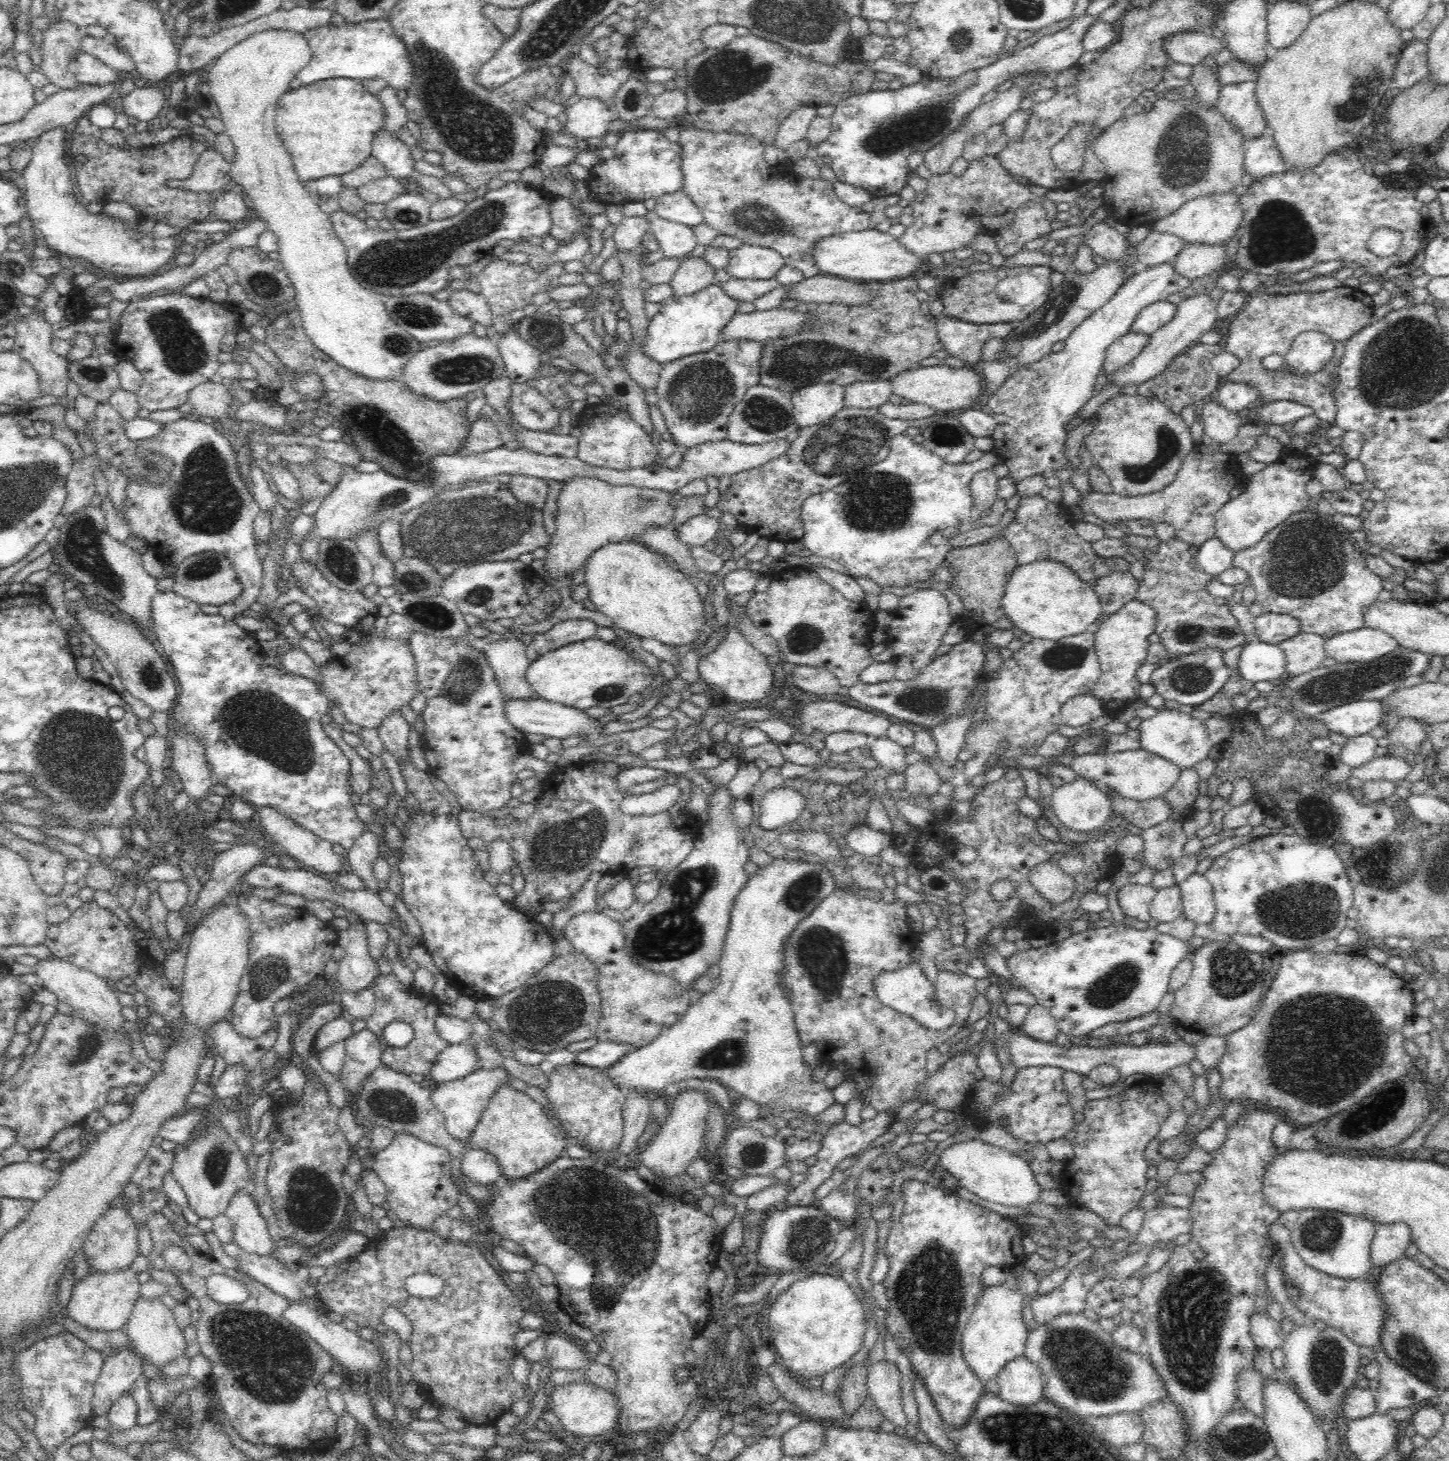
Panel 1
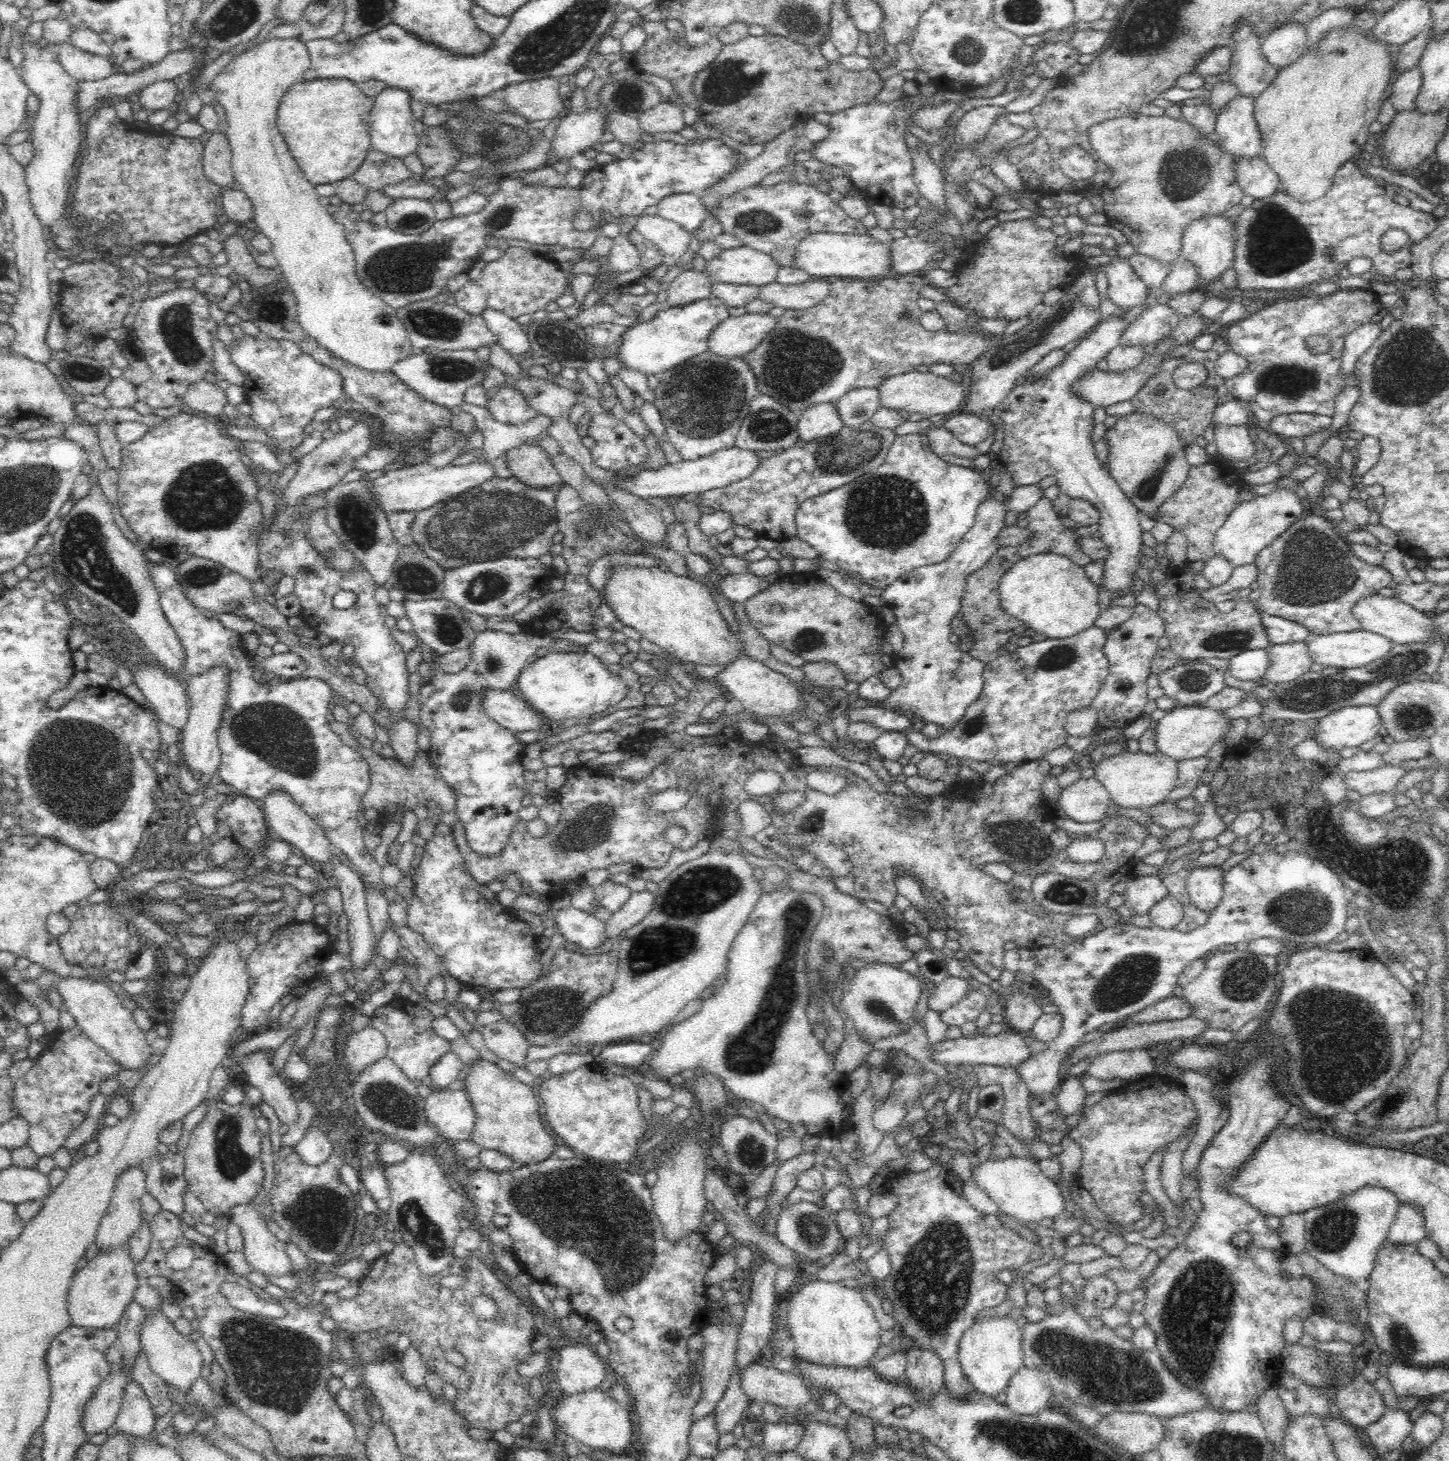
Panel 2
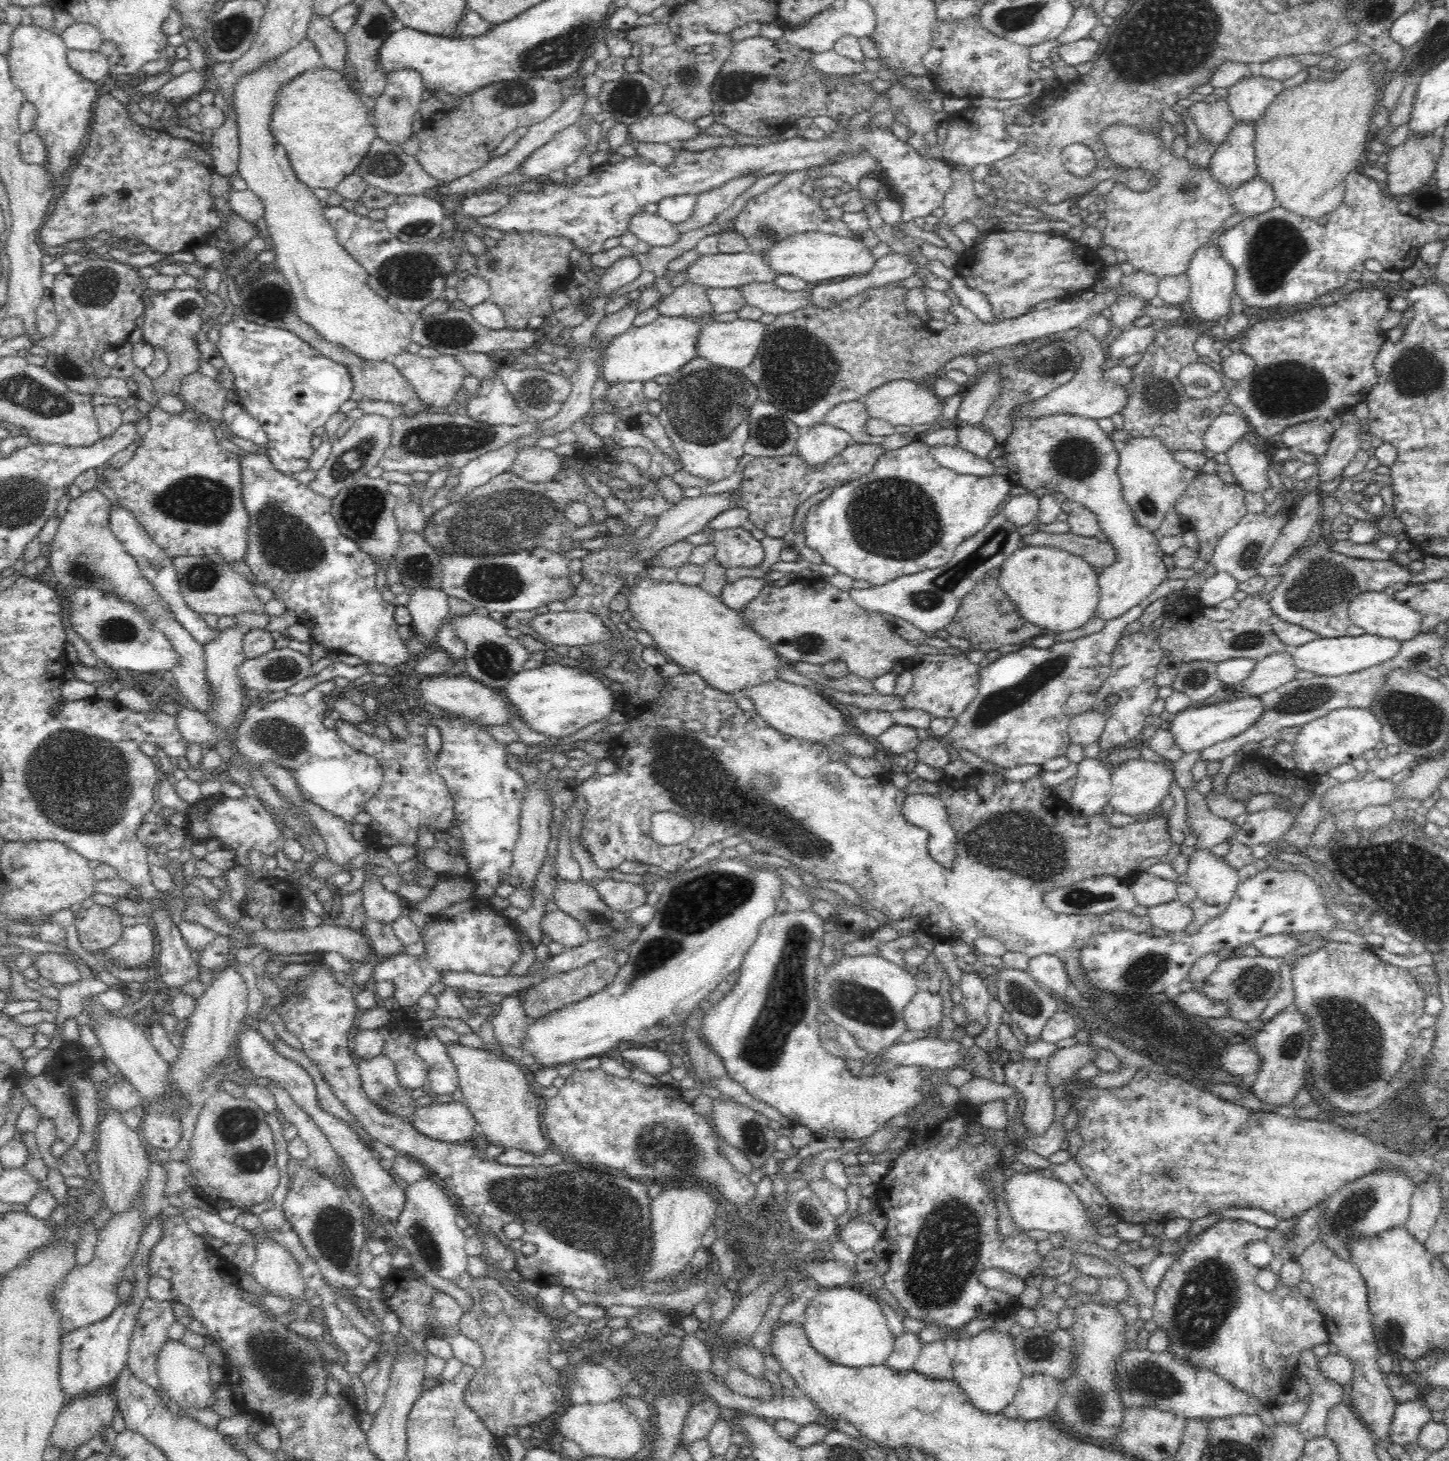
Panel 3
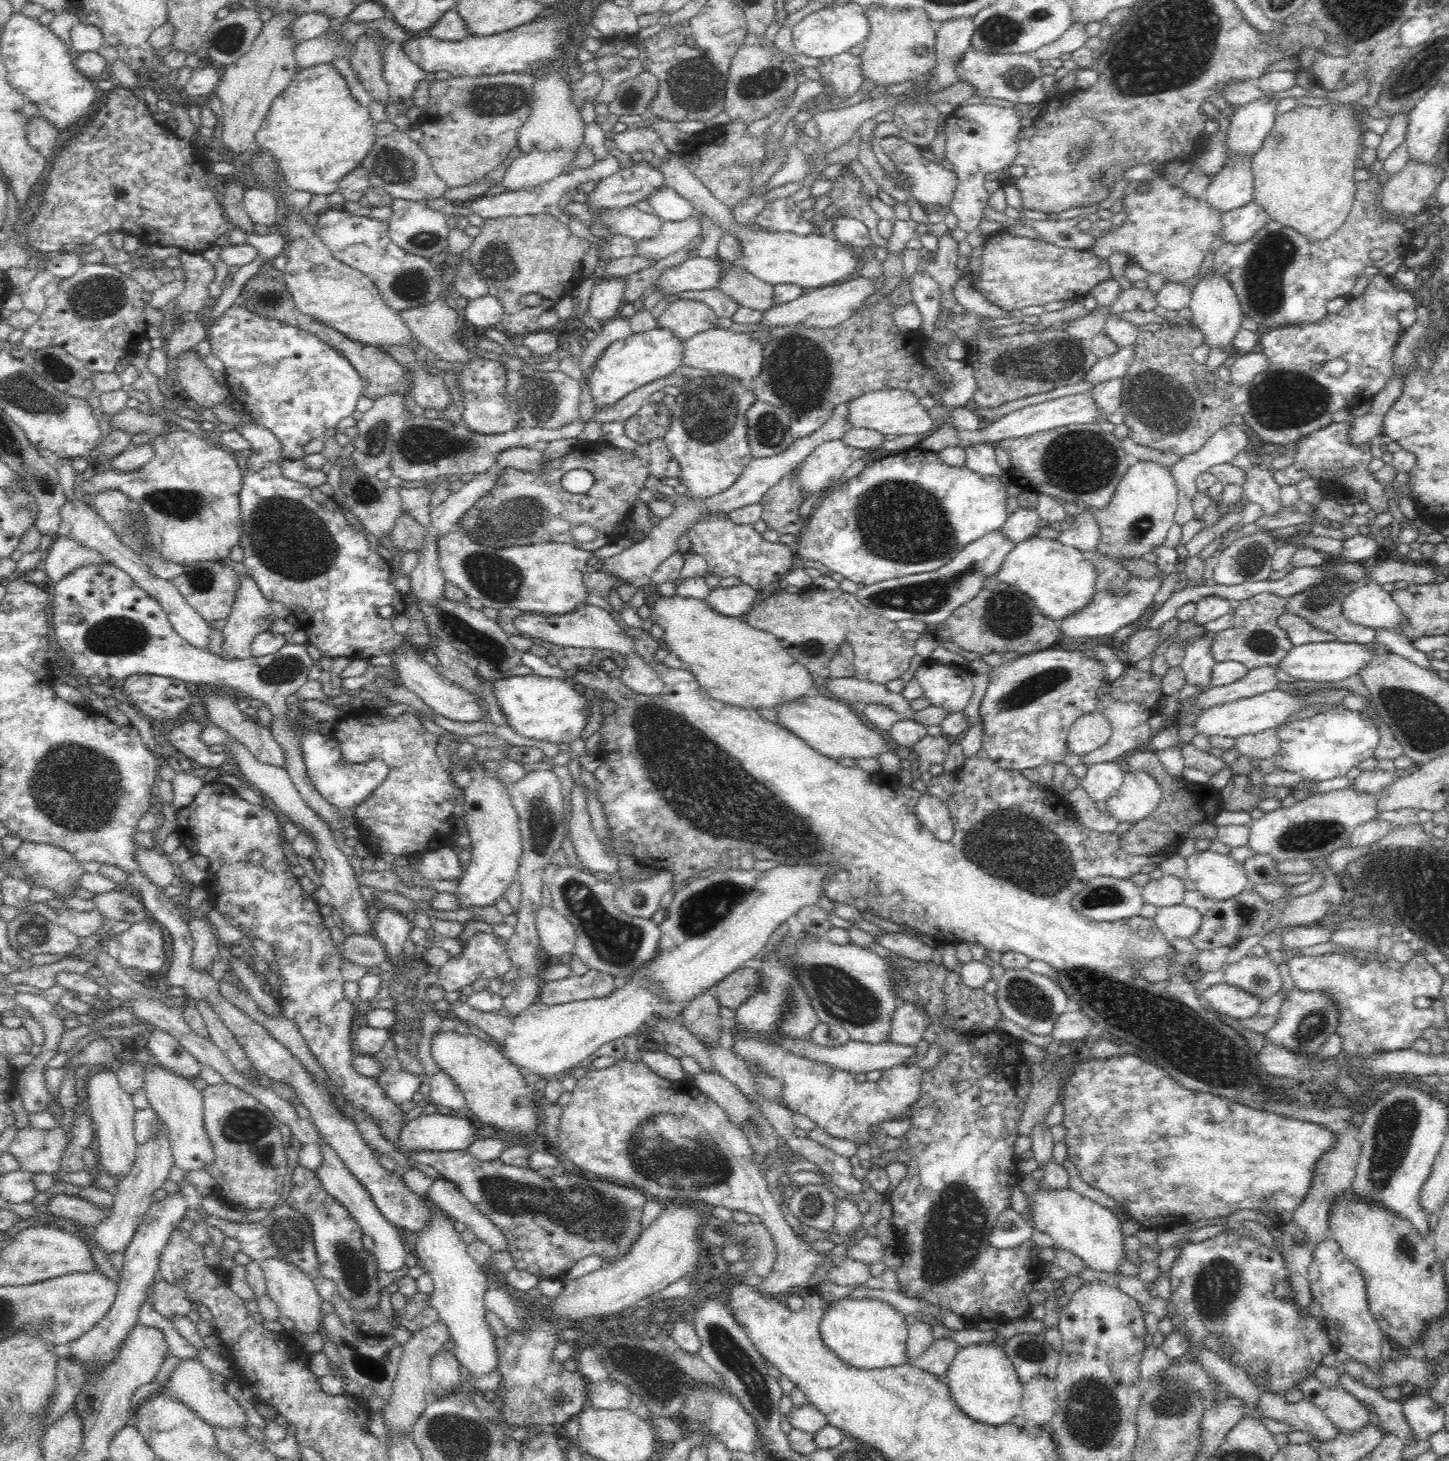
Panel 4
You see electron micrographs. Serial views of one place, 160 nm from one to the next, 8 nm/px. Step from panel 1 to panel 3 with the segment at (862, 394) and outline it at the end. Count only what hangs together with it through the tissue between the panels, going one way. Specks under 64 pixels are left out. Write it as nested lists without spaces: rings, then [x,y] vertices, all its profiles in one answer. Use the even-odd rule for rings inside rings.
[[[858,399],[835,406],[820,423],[850,434],[856,443],[874,443],[877,440],[864,433],[867,420],[866,407]]]

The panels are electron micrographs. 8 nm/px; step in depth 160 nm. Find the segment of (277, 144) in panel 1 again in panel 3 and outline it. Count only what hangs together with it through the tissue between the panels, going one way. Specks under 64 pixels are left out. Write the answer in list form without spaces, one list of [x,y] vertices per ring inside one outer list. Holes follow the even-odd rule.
[[[309,39],[302,40],[300,44],[286,52],[278,62],[270,64],[268,68],[262,68],[256,74],[246,76],[235,88],[234,104],[237,112],[238,129],[240,129],[240,156],[237,172],[246,180],[247,188],[256,196],[260,196],[265,204],[265,217],[260,228],[265,234],[274,239],[274,252],[276,259],[274,268],[280,268],[279,272],[289,285],[292,297],[296,305],[297,315],[306,324],[318,331],[320,336],[332,343],[345,346],[350,352],[354,352],[366,360],[386,360],[393,362],[397,354],[407,351],[407,346],[412,342],[412,317],[392,308],[387,300],[370,290],[366,284],[366,272],[360,268],[360,264],[354,261],[346,250],[340,246],[332,225],[326,221],[323,208],[320,205],[312,189],[298,181],[297,176],[290,166],[285,149],[276,143],[270,133],[270,114],[274,108],[274,94],[282,85],[288,83],[296,76],[307,71],[316,71],[323,66],[320,52]]]

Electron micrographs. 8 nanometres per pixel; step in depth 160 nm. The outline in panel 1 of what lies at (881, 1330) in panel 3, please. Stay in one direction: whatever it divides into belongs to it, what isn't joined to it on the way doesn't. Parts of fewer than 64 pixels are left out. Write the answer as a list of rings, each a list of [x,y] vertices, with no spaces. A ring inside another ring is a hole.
[[[822,1271],[792,1283],[775,1304],[764,1303],[762,1323],[770,1328],[778,1361],[804,1381],[812,1376],[822,1376],[832,1372],[848,1362],[862,1348],[866,1336],[866,1314],[863,1302],[842,1277],[834,1278]]]

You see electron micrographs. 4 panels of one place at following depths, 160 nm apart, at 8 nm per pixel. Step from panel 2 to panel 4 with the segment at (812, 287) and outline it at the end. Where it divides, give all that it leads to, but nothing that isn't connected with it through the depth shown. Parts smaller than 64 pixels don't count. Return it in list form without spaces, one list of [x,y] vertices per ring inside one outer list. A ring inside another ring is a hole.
[[[712,257],[720,261],[721,278],[716,290],[726,293],[739,306],[759,310],[761,313],[774,306],[773,287],[770,284],[751,276],[740,262]]]

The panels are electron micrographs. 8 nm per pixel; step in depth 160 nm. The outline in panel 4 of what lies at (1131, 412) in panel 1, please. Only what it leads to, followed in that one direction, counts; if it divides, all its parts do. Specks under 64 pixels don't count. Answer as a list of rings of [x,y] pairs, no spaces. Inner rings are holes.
[[[1138,461],[1138,464],[1129,468],[1122,481],[1118,484],[1110,503],[1102,510],[1092,510],[1092,514],[1100,530],[1100,539],[1097,550],[1088,556],[1090,563],[1098,574],[1094,584],[1094,594],[1106,591],[1112,595],[1123,595],[1127,582],[1132,573],[1125,567],[1125,560],[1144,559],[1145,554],[1154,553],[1164,546],[1171,526],[1176,524],[1178,510],[1177,487],[1169,468],[1150,461]]]

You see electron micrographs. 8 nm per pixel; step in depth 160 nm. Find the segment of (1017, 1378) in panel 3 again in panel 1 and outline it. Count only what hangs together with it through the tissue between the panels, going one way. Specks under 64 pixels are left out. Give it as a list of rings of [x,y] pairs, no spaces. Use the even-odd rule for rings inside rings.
[[[1010,1281],[999,1286],[986,1287],[974,1314],[964,1327],[961,1336],[963,1359],[983,1385],[989,1380],[997,1380],[1001,1370],[1009,1362],[1022,1357],[1025,1352],[1029,1330],[1022,1321],[1023,1302],[1021,1289],[1011,1285]]]

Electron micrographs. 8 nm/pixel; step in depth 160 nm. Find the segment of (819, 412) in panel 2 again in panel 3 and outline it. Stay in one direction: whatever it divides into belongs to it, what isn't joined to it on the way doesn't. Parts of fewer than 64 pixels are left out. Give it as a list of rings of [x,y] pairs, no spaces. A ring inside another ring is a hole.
[[[822,423],[799,429],[796,454],[813,470],[822,470],[854,442],[850,434]]]

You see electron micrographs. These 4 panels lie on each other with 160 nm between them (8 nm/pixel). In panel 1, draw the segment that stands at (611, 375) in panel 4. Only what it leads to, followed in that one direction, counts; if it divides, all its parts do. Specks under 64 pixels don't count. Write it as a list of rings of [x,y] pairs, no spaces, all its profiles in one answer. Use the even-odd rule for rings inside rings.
[[[719,283],[696,294],[667,301],[659,313],[654,315],[646,328],[642,340],[642,352],[655,363],[666,364],[686,356],[705,353],[718,343],[722,328],[737,313],[738,301],[724,293]]]

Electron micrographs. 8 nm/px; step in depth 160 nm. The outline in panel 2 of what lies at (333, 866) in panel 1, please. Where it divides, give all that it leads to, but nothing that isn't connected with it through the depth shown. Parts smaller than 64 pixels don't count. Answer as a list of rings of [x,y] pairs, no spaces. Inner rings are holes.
[[[274,788],[263,798],[262,810],[265,821],[272,837],[290,843],[297,854],[303,855],[310,863],[327,862],[332,851],[331,842],[326,838],[325,832],[320,825],[300,808],[300,805],[290,796],[289,790],[285,788]]]

